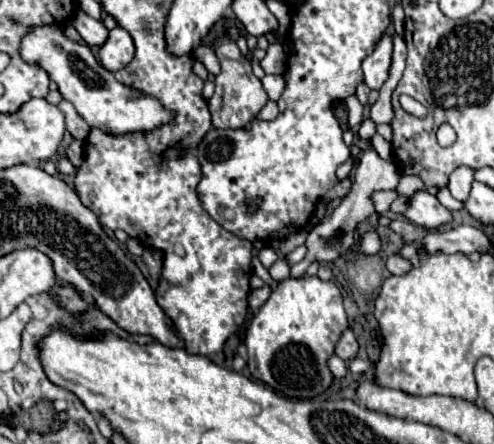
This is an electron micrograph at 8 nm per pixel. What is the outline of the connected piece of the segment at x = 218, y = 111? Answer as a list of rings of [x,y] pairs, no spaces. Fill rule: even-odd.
[[[222,32],[214,44],[214,52],[218,56],[220,62],[220,74],[216,76],[214,84],[214,96],[208,100],[210,106],[210,114],[212,114],[212,124],[214,128],[244,128],[252,122],[252,118],[256,118],[258,110],[266,104],[268,96],[260,84],[260,80],[252,74],[252,66],[250,66],[250,58],[244,56],[240,52],[240,48],[236,46],[236,42]]]

